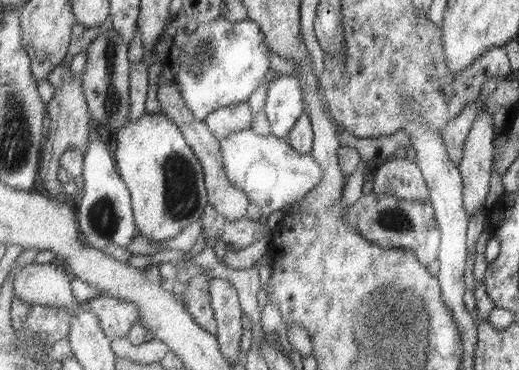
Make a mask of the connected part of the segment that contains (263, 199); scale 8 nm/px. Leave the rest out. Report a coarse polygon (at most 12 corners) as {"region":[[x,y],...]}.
{"region":[[252,128],[220,140],[224,169],[268,217],[324,169]]}

